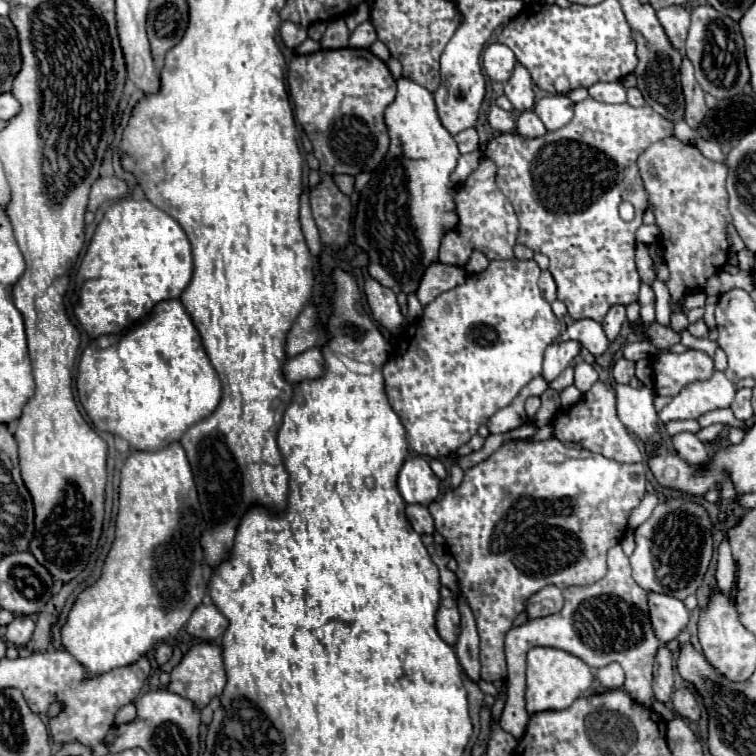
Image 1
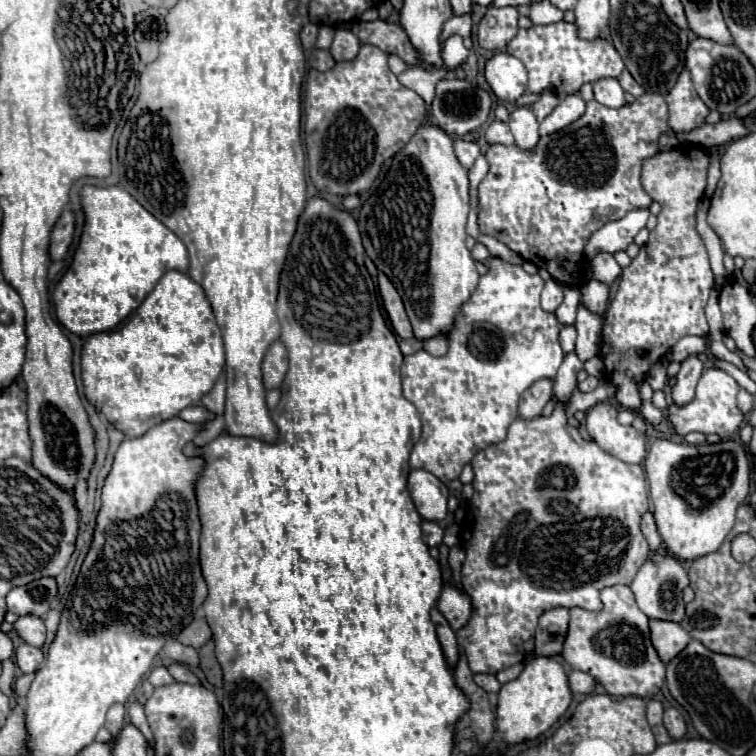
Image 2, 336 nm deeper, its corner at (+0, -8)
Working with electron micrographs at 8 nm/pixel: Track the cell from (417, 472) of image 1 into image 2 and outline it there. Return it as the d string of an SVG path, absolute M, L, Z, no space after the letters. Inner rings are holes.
M411 469L407 479L407 489L423 519L441 521L447 515L449 489L429 471Z

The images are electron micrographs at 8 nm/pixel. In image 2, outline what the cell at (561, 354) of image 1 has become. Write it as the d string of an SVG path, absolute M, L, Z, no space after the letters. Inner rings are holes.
M539 379L535 381L523 395L519 401L519 415L523 419L533 419L537 415L541 415L543 407L549 403L549 399L553 397L553 381L551 379Z

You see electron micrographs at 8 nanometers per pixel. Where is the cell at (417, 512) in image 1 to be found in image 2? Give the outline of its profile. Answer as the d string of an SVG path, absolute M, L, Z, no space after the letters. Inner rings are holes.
M423 521L423 539L429 547L435 547L435 545L441 545L441 539L443 539L443 529L433 523L433 521Z

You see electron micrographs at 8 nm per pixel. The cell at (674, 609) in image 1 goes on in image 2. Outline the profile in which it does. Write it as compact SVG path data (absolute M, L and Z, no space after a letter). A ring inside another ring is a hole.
M651 619L649 627L651 627L653 647L657 649L663 663L669 663L691 641L691 635L681 627L681 623Z

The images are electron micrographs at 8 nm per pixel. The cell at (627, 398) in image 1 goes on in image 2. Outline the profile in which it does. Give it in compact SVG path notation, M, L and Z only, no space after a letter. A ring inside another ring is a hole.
M669 439L651 443L645 457L657 531L671 555L697 559L715 551L731 531L737 507L745 501L751 483L751 459L739 441L689 445Z

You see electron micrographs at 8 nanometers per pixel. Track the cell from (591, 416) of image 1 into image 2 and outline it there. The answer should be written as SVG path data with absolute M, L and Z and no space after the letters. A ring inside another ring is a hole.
M599 403L587 411L587 431L591 439L609 455L625 463L641 463L647 455L645 433L617 421L615 403Z

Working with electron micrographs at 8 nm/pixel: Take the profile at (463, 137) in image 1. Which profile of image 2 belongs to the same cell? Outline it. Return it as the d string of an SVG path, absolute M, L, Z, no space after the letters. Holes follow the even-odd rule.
M455 139L455 155L457 155L459 163L461 163L465 169L469 169L469 167L475 163L475 159L481 155L481 149L479 149L479 145L477 145L475 141Z

